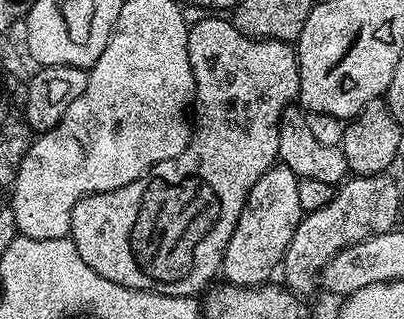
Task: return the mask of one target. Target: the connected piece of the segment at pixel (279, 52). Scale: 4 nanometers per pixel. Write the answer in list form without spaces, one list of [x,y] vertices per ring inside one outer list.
[[[207,16],[205,19],[189,27],[188,56],[194,73],[194,92],[196,105],[192,110],[192,129],[190,143],[172,160],[164,160],[164,164],[156,164],[148,172],[144,172],[132,184],[124,184],[124,188],[116,188],[112,192],[89,194],[81,198],[72,208],[69,239],[76,244],[76,252],[80,252],[80,260],[92,268],[92,272],[100,272],[104,280],[112,280],[112,284],[127,286],[133,290],[147,290],[164,296],[180,296],[194,298],[201,295],[215,281],[216,275],[222,269],[222,257],[226,251],[228,240],[238,223],[240,212],[246,203],[248,192],[264,172],[278,162],[278,124],[286,107],[297,99],[300,88],[300,72],[298,71],[298,55],[295,47],[289,42],[277,42],[274,38],[248,38],[235,28],[229,19],[222,16]]]

